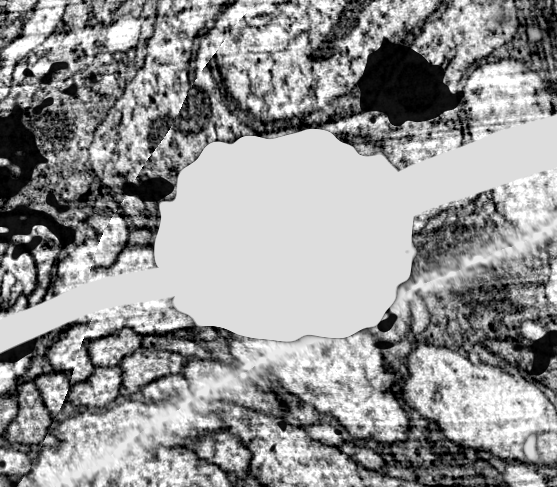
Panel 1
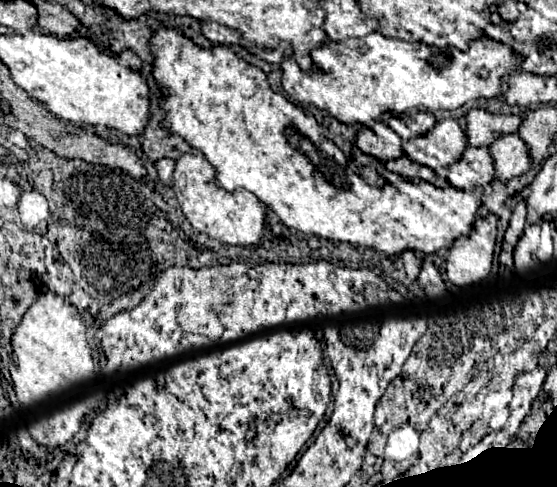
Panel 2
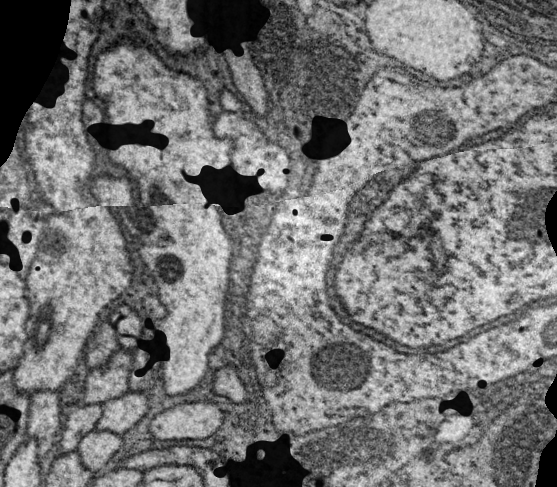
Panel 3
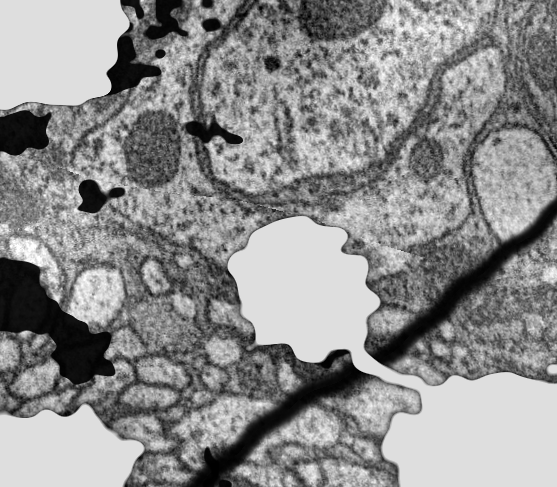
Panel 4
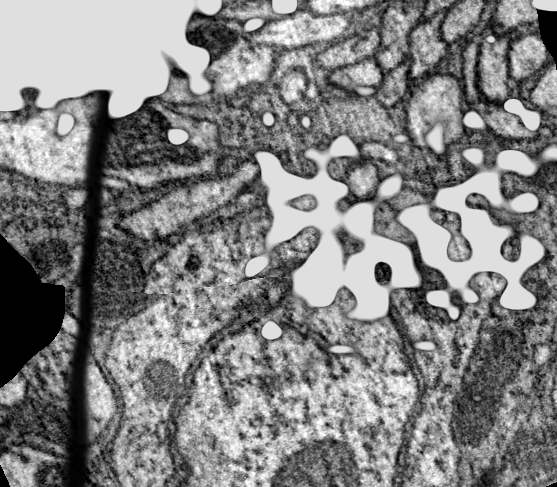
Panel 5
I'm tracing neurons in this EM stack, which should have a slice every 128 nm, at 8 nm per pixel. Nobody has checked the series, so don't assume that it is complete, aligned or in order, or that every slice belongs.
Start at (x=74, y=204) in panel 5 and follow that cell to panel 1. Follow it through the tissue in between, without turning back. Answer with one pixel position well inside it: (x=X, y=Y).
(x=420, y=314)

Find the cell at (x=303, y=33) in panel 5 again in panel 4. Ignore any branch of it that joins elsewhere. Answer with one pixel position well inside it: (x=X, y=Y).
(x=140, y=433)

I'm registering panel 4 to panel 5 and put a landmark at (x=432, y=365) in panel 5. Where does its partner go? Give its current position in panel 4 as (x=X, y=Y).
(x=181, y=75)

